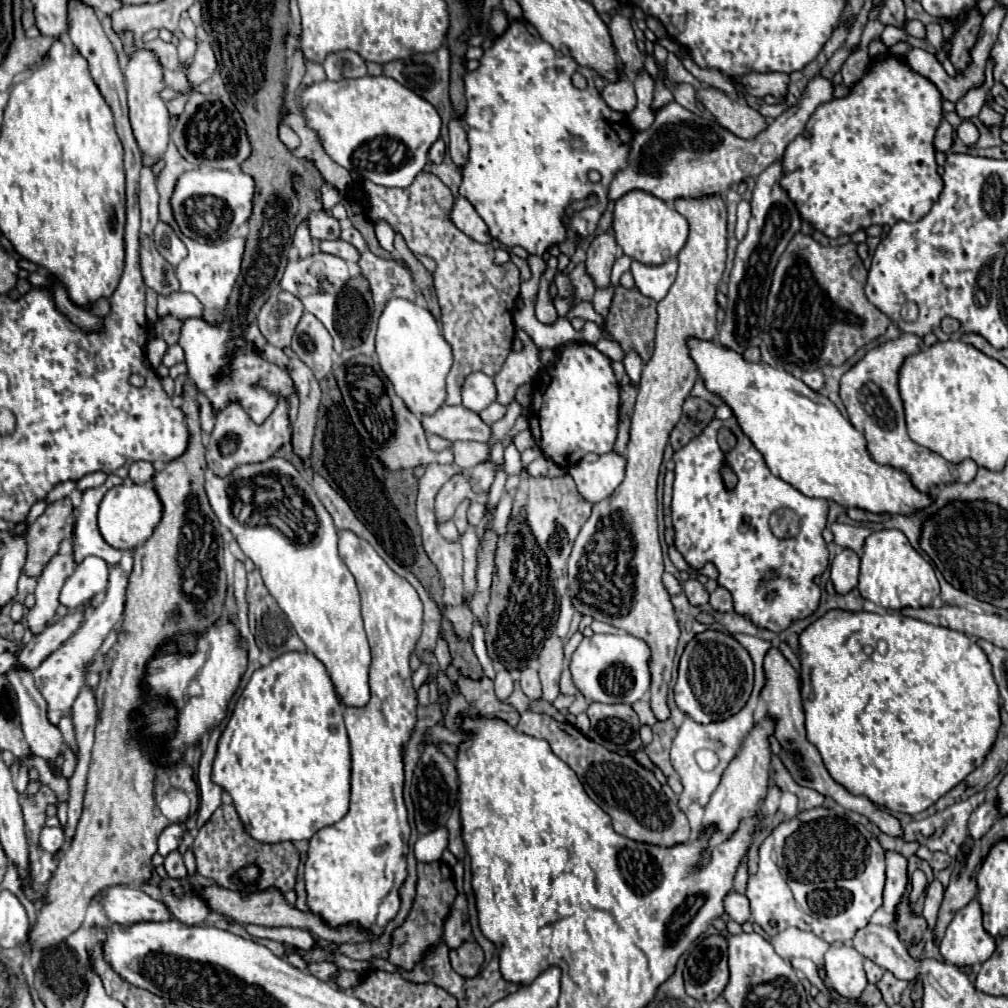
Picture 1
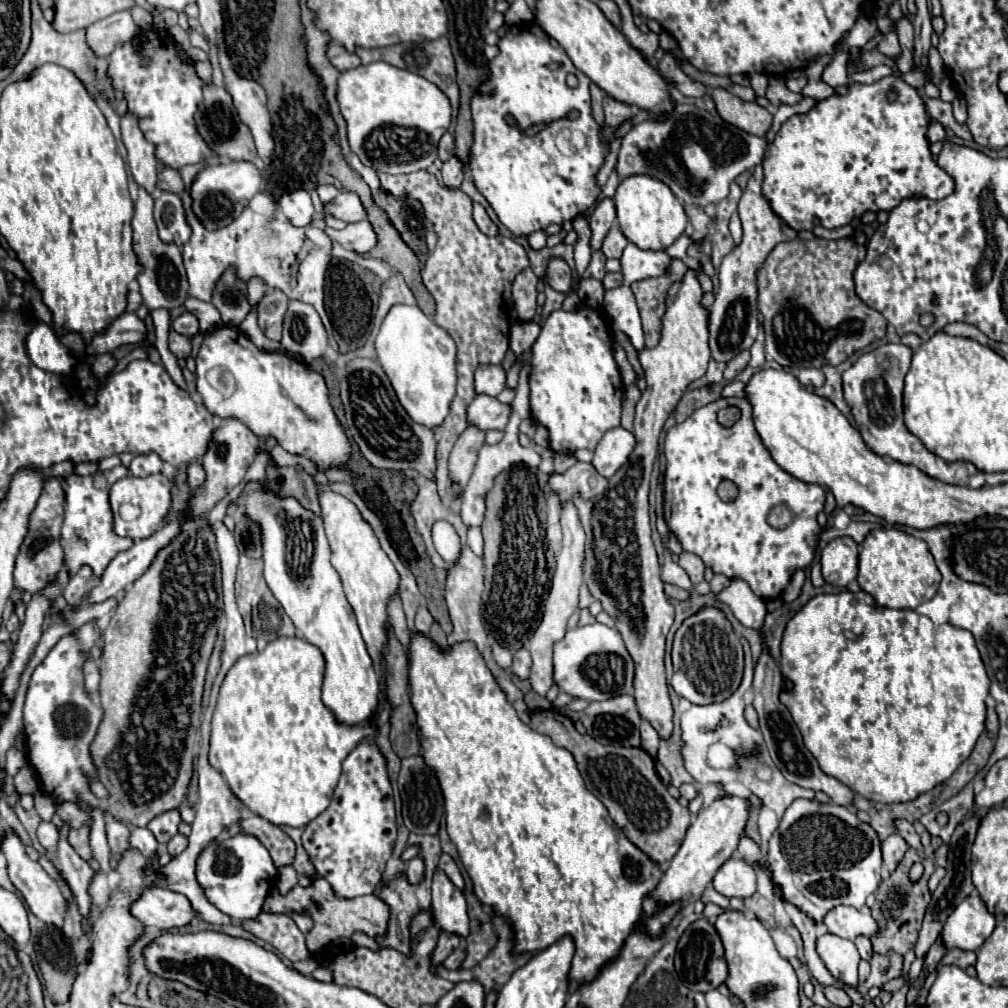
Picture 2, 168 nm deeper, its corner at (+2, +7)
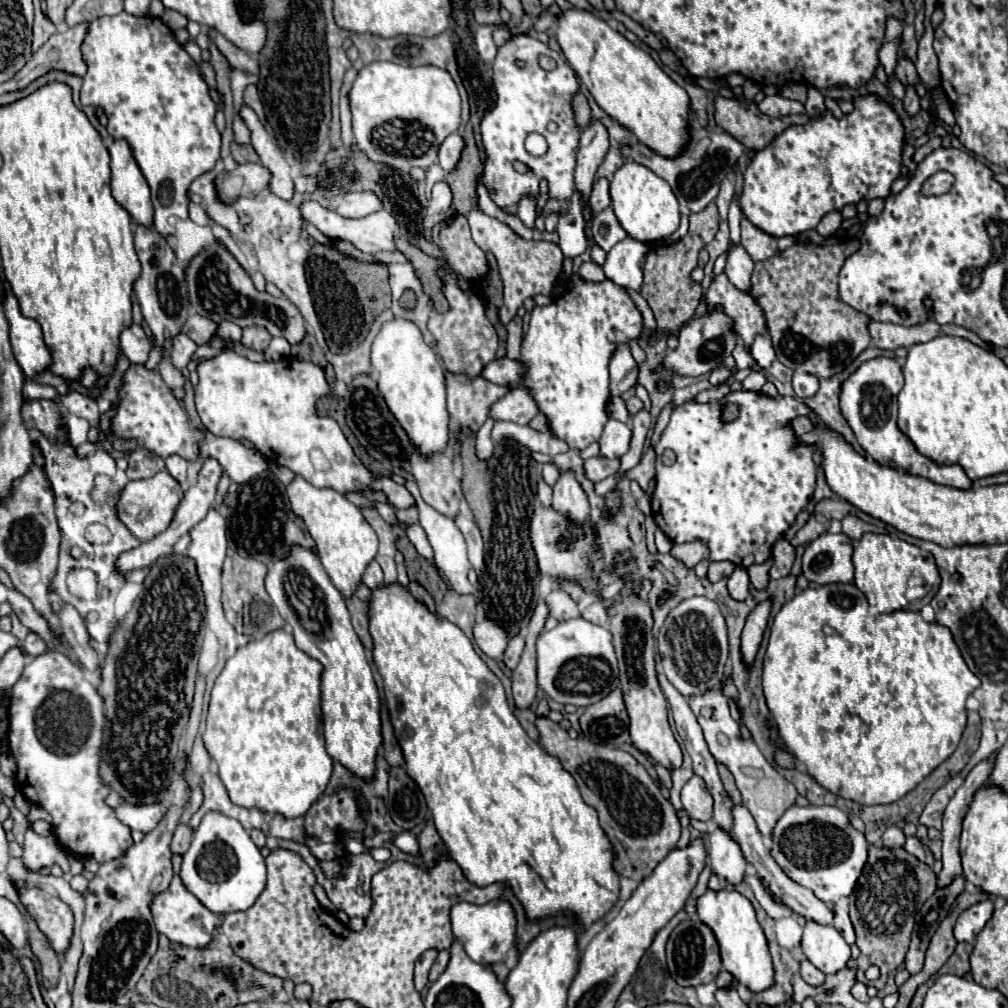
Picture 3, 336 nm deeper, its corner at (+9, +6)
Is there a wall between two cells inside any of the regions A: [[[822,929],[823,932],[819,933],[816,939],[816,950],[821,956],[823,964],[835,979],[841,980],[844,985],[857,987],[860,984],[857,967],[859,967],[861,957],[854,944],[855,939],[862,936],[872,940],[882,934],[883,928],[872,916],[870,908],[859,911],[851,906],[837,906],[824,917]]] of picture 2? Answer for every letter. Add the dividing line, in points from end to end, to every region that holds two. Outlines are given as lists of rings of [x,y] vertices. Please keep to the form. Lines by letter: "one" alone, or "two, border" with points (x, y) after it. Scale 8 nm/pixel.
A: two, border (823, 931), (825, 930), (854, 941)

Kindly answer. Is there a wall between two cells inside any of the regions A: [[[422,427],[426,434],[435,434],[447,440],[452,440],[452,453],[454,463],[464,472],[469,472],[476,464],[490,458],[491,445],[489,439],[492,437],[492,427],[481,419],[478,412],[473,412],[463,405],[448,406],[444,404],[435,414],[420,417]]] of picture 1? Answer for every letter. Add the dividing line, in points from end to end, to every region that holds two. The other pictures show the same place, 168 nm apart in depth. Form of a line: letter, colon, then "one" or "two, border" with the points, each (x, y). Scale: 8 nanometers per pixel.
A: two, border (452, 442), (455, 440), (476, 440), (488, 443)

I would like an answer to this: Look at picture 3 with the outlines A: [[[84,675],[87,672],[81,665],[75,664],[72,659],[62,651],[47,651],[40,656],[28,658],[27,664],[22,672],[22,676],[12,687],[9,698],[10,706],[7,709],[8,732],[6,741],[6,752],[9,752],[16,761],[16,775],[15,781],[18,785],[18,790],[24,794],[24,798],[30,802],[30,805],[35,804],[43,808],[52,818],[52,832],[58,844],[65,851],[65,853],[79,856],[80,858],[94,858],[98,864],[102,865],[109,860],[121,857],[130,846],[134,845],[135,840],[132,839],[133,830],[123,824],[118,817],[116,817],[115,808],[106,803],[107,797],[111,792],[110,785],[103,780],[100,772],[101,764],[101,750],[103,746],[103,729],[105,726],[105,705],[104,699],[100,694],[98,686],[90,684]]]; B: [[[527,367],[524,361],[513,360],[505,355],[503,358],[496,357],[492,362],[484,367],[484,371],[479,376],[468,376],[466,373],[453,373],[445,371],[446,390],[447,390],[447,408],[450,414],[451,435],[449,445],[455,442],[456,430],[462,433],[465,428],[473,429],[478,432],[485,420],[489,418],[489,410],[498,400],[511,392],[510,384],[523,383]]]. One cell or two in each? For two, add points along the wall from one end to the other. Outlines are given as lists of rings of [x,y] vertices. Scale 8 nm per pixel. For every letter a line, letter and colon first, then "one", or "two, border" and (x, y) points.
A: one
B: two, border (479, 376), (482, 375), (494, 383), (508, 385)

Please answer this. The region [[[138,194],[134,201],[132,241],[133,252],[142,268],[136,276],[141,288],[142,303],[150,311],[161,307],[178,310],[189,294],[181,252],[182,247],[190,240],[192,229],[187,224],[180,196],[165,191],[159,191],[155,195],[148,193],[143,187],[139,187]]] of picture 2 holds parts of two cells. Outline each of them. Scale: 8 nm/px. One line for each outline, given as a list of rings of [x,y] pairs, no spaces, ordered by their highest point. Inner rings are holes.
[[[139,187],[137,200],[134,201],[134,215],[132,217],[132,241],[133,252],[137,257],[141,272],[136,279],[141,288],[142,303],[150,310],[161,307],[169,310],[178,310],[183,306],[189,294],[189,283],[186,269],[182,261],[180,250],[173,244],[162,243],[159,239],[158,229],[154,218],[155,194],[148,193],[143,187]]]
[[[159,191],[154,198],[154,218],[162,243],[173,244],[180,250],[190,240],[192,229],[187,224],[180,196]]]

